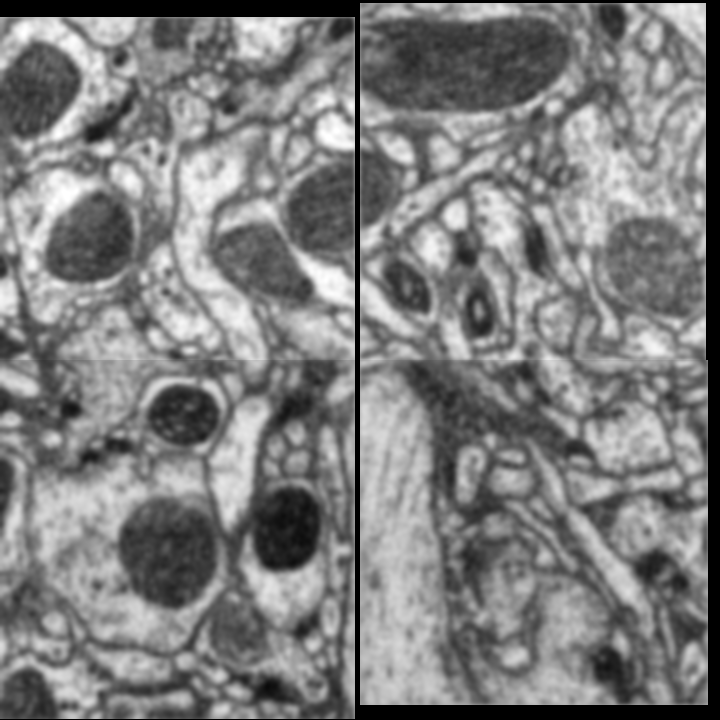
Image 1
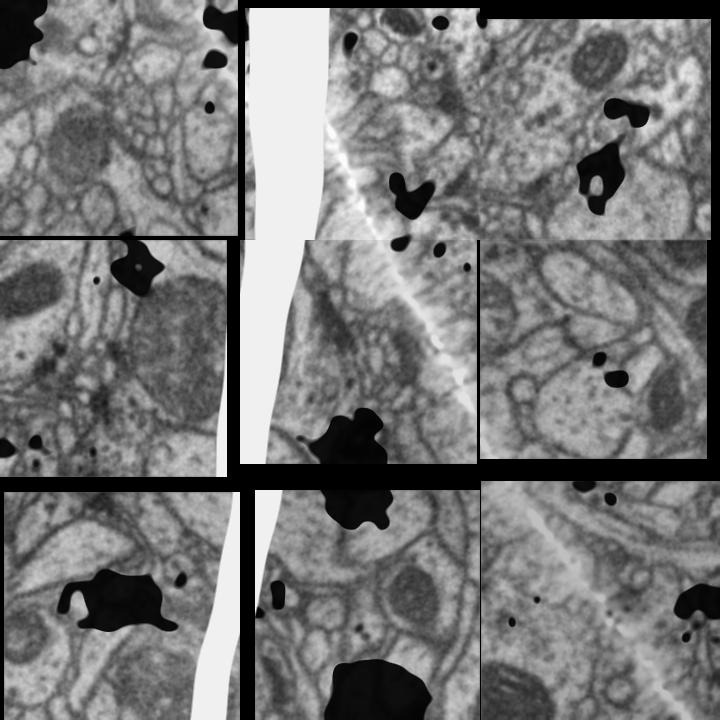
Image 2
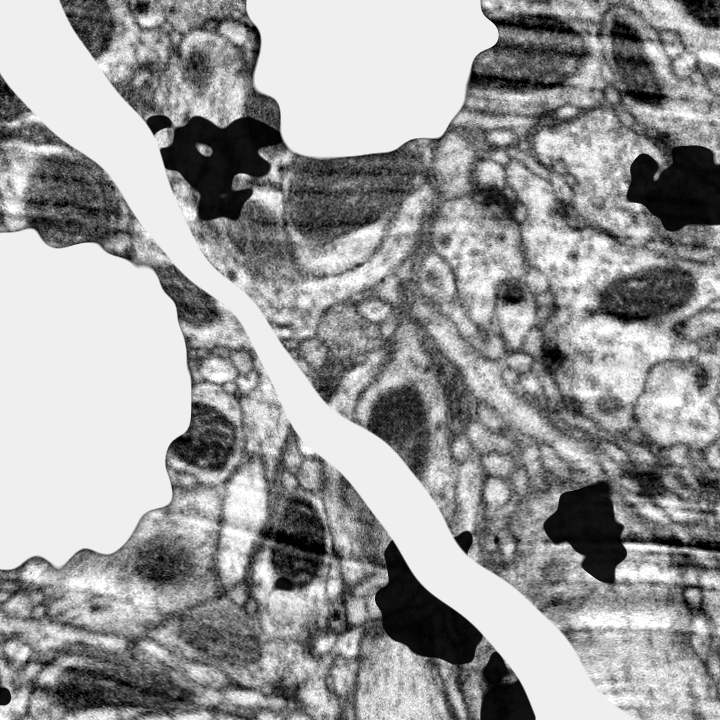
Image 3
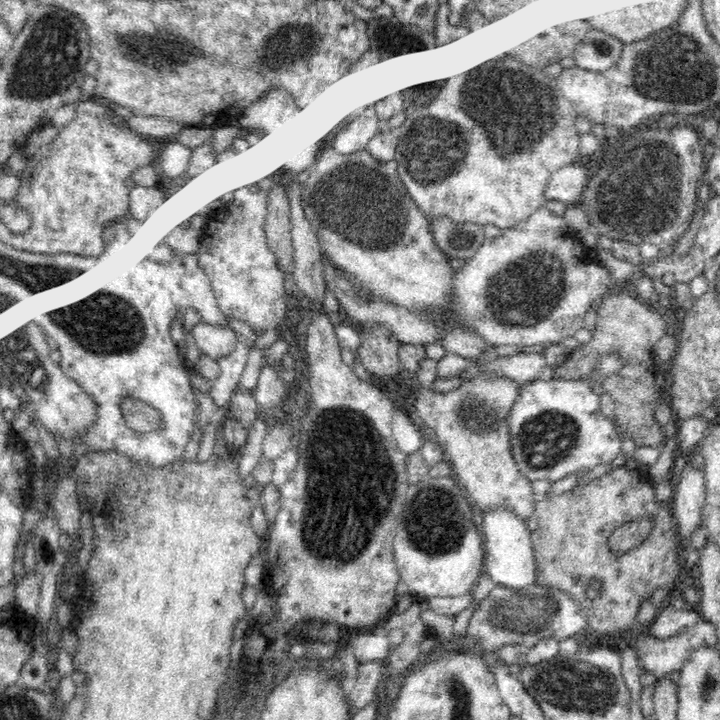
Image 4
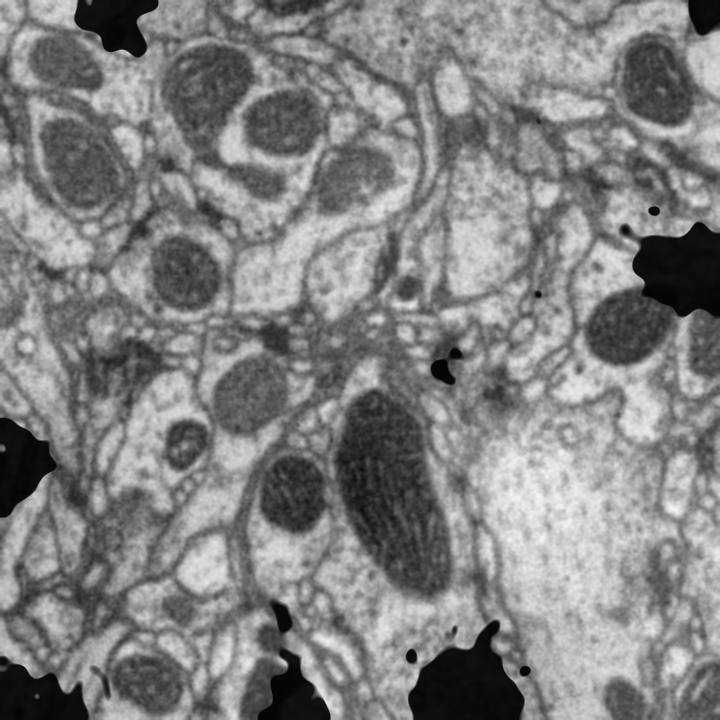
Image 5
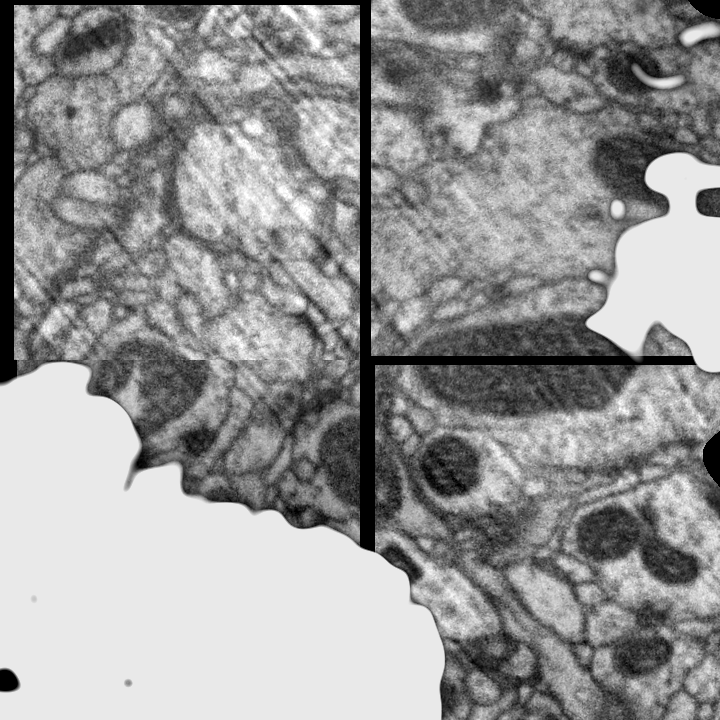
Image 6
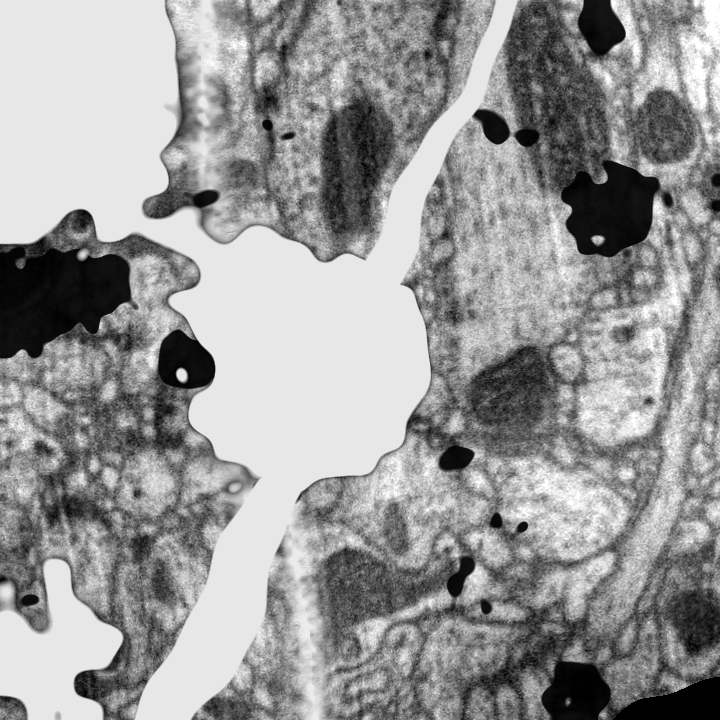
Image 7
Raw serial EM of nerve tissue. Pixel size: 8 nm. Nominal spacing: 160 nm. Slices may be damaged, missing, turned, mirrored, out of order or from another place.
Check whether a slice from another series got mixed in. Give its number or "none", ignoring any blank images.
2

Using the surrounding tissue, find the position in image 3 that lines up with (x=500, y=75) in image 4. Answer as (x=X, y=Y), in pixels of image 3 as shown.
(x=215, y=31)

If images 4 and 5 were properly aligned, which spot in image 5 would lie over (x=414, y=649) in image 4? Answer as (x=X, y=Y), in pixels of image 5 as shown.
(x=309, y=652)

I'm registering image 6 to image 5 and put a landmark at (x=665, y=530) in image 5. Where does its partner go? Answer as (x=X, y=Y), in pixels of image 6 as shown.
(x=630, y=116)

